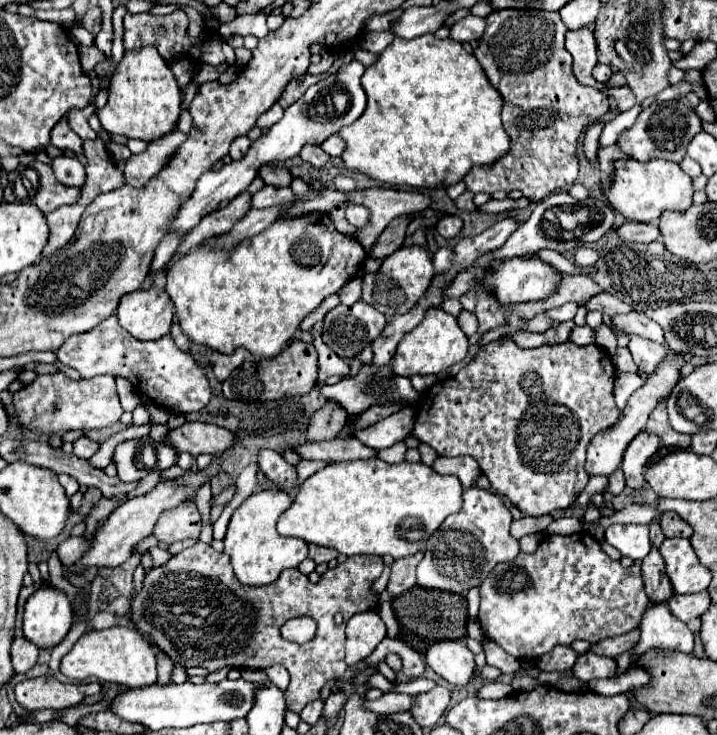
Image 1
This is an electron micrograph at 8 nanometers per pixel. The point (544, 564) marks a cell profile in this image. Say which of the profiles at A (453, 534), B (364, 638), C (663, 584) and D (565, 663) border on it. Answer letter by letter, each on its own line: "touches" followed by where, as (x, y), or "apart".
A: touches (497, 564)
B: apart
C: touches (643, 585)
D: touches (552, 650)

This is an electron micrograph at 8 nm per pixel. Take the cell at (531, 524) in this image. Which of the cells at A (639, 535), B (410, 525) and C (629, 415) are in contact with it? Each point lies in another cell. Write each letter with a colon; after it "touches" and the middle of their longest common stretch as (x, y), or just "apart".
A: apart
B: apart
C: apart

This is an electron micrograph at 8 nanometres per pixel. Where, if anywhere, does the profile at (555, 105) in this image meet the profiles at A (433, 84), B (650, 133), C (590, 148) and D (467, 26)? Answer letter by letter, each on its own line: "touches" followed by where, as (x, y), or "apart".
A: touches (499, 115)
B: apart
C: touches (588, 127)
D: touches (484, 29)

